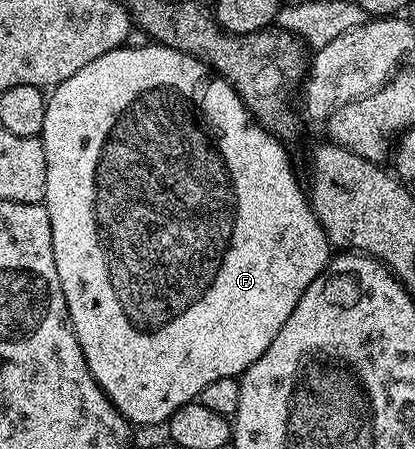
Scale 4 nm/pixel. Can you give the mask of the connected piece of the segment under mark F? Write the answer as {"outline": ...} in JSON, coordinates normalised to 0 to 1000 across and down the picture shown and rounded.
{"outline":[[[383,98],[318,100],[287,102],[282,111],[267,111],[246,125],[236,125],[236,134],[217,134],[217,143],[207,143],[207,151],[198,151],[190,160],[178,160],[178,169],[169,169],[169,178],[149,178],[149,187],[133,192],[123,207],[113,212],[111,267],[101,267],[101,294],[94,307],[106,314],[106,327],[111,330],[111,437],[101,454],[116,468],[120,481],[125,541],[130,543],[130,588],[140,597],[140,624],[149,633],[149,659],[159,659],[164,708],[173,715],[173,737],[188,748],[198,793],[207,793],[207,811],[217,820],[227,846],[248,864],[255,882],[275,900],[275,909],[284,909],[294,929],[320,951],[335,953],[335,949],[376,949],[383,940],[386,947],[402,942],[407,927],[429,918],[429,909],[439,909],[451,895],[475,893],[487,864],[496,864],[496,855],[508,855],[513,846],[566,842],[586,833],[593,820],[602,820],[602,811],[612,811],[612,802],[622,802],[622,793],[631,793],[631,784],[641,784],[641,775],[651,775],[660,748],[670,748],[680,722],[689,722],[689,713],[699,713],[718,668],[728,668],[728,650],[737,650],[737,641],[747,641],[752,626],[766,612],[781,608],[793,581],[786,572],[781,575],[781,548],[786,550],[781,510],[771,506],[757,481],[735,416],[728,405],[713,399],[713,388],[704,381],[704,361],[694,354],[682,321],[660,301],[643,298],[641,292],[624,290],[617,283],[619,265],[602,258],[598,238],[588,234],[578,212],[571,209],[559,189],[533,174],[528,165],[513,160],[499,138],[470,129],[465,120],[451,120],[436,111]]]}

